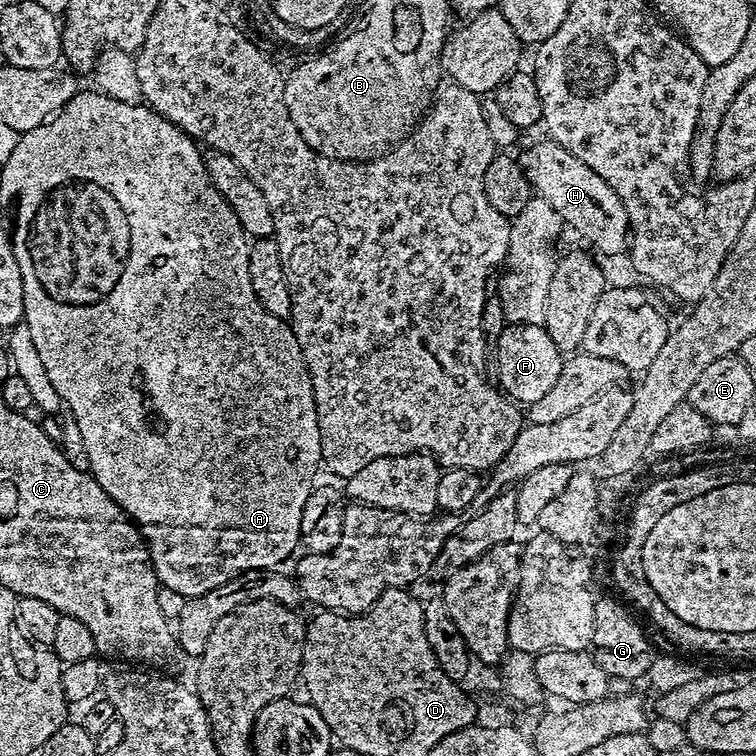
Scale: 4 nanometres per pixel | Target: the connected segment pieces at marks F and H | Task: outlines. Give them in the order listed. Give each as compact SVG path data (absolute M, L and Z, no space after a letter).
M508 324L494 342L494 348L499 387L521 405L538 402L538 398L543 398L553 388L558 374L562 374L565 357L560 348L554 346L554 338L550 338L543 324Z
M551 140L538 142L519 152L518 159L533 191L550 203L561 221L592 244L599 255L614 256L627 249L630 233L621 199L581 159Z

